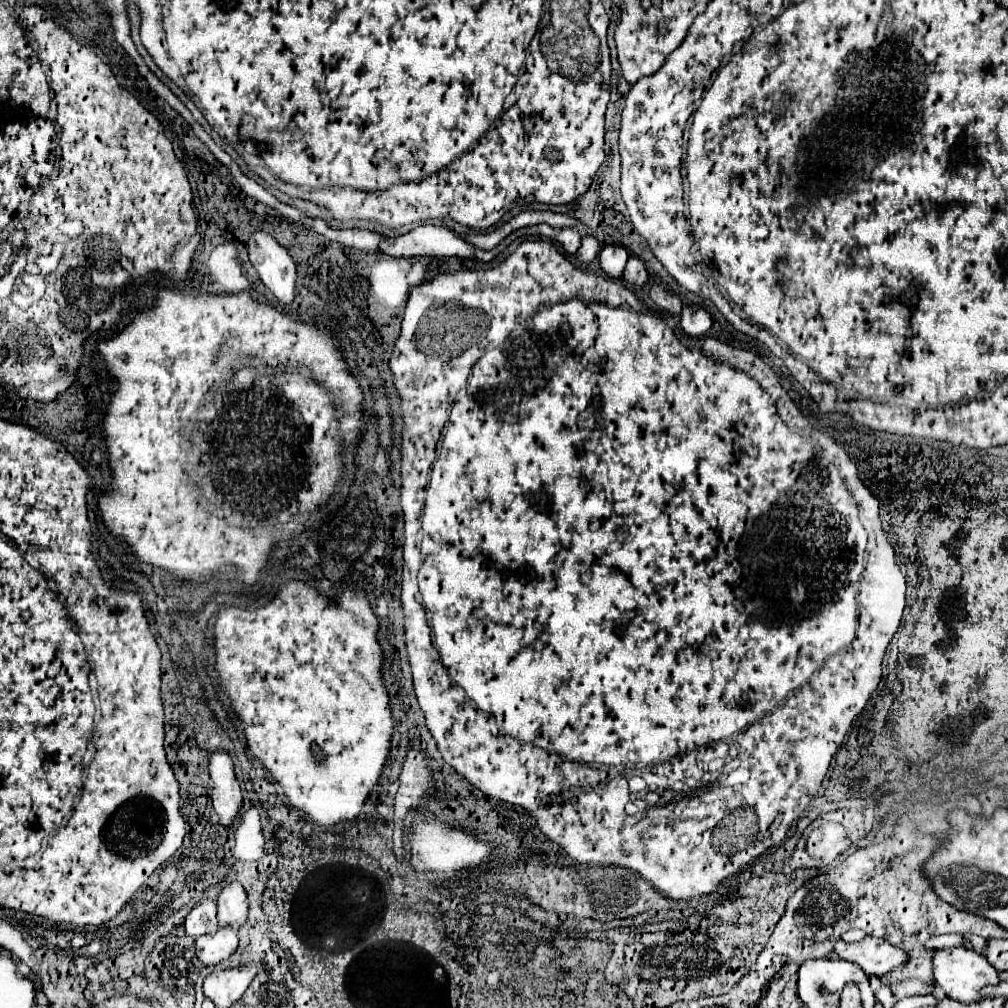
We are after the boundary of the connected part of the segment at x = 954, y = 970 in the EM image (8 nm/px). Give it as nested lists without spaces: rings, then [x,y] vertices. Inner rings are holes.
[[[954,947],[954,949],[938,949],[934,955],[934,977],[940,991],[958,1001],[958,1003],[978,1003],[982,1001],[982,989],[986,985],[998,985],[1000,973],[988,963],[988,959],[972,949],[966,947]]]

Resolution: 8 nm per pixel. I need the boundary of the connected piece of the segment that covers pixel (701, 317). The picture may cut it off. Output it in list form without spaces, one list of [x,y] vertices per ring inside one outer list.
[[[688,305],[682,309],[680,317],[682,317],[680,325],[688,337],[704,337],[712,327],[712,317],[702,307],[690,307]]]

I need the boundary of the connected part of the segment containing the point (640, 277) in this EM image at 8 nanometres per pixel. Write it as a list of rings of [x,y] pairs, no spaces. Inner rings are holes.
[[[636,257],[628,259],[626,271],[624,271],[624,281],[632,287],[644,287],[648,283],[648,273],[640,259],[636,259]]]

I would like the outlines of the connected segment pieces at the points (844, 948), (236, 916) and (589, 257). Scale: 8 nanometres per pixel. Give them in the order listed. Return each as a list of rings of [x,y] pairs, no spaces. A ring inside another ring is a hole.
[[[864,937],[858,943],[846,945],[842,939],[836,943],[834,949],[842,959],[856,963],[866,975],[882,977],[892,969],[904,967],[908,963],[908,951],[894,947],[878,937]]]
[[[230,883],[222,889],[218,901],[218,923],[226,927],[242,927],[248,919],[248,895],[240,883]]]
[[[588,235],[588,237],[584,237],[584,239],[582,239],[582,245],[580,245],[580,249],[578,249],[576,257],[578,257],[580,261],[584,261],[584,263],[590,263],[590,261],[594,261],[594,259],[596,259],[598,251],[600,251],[600,243],[598,243],[598,239]]]

